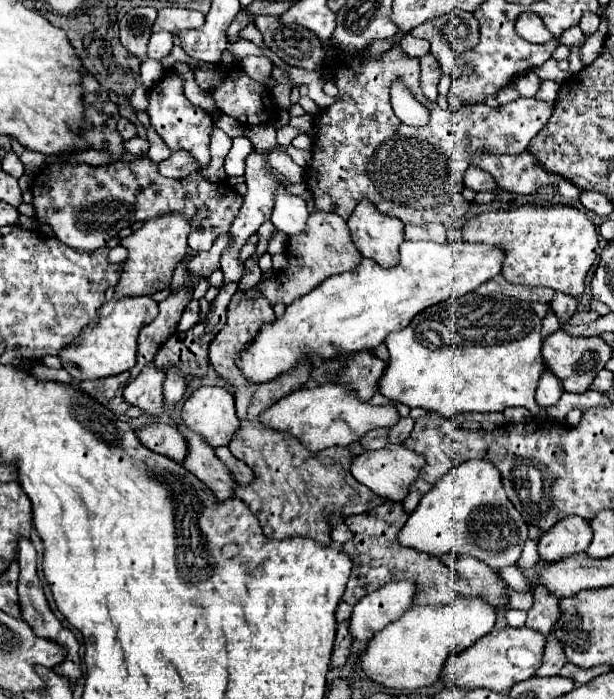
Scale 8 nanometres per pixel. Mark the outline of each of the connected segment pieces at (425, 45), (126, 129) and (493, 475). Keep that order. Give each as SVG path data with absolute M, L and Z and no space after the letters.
M404 35L402 41L400 41L400 49L402 49L404 55L420 59L420 57L428 55L428 51L430 51L430 43L424 41L424 39L416 39L416 37L412 37L412 35Z
M120 119L120 121L118 121L118 133L122 135L122 139L132 139L132 137L138 135L136 125L130 123L128 119Z
M470 459L450 469L426 495L422 495L418 507L398 533L398 543L406 547L434 557L450 555L458 559L470 555L494 571L516 565L526 539L528 525L506 497L498 469L482 459Z

